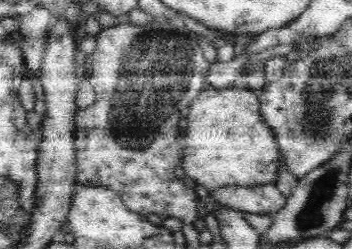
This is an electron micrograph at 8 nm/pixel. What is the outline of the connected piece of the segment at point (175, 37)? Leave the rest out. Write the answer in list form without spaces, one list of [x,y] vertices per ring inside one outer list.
[[[166,20],[159,28],[148,27],[145,25],[134,25],[129,23],[119,24],[107,29],[101,30],[96,35],[97,46],[93,54],[90,56],[85,72],[90,76],[89,82],[92,84],[96,94],[96,101],[85,107],[84,111],[78,111],[75,117],[75,136],[74,143],[76,144],[76,179],[77,183],[82,186],[104,186],[115,191],[125,203],[125,206],[130,211],[136,211],[143,217],[150,217],[150,215],[160,215],[163,217],[176,217],[182,219],[184,223],[190,225],[190,221],[196,219],[196,205],[198,205],[198,194],[192,189],[187,188],[186,183],[179,179],[174,174],[174,169],[180,164],[183,144],[178,141],[180,137],[180,129],[178,123],[183,118],[180,114],[180,109],[188,107],[198,97],[198,93],[206,87],[204,79],[207,78],[208,69],[211,67],[210,63],[204,58],[200,46],[197,44],[198,36],[196,33],[189,31],[184,24],[178,21]]]

